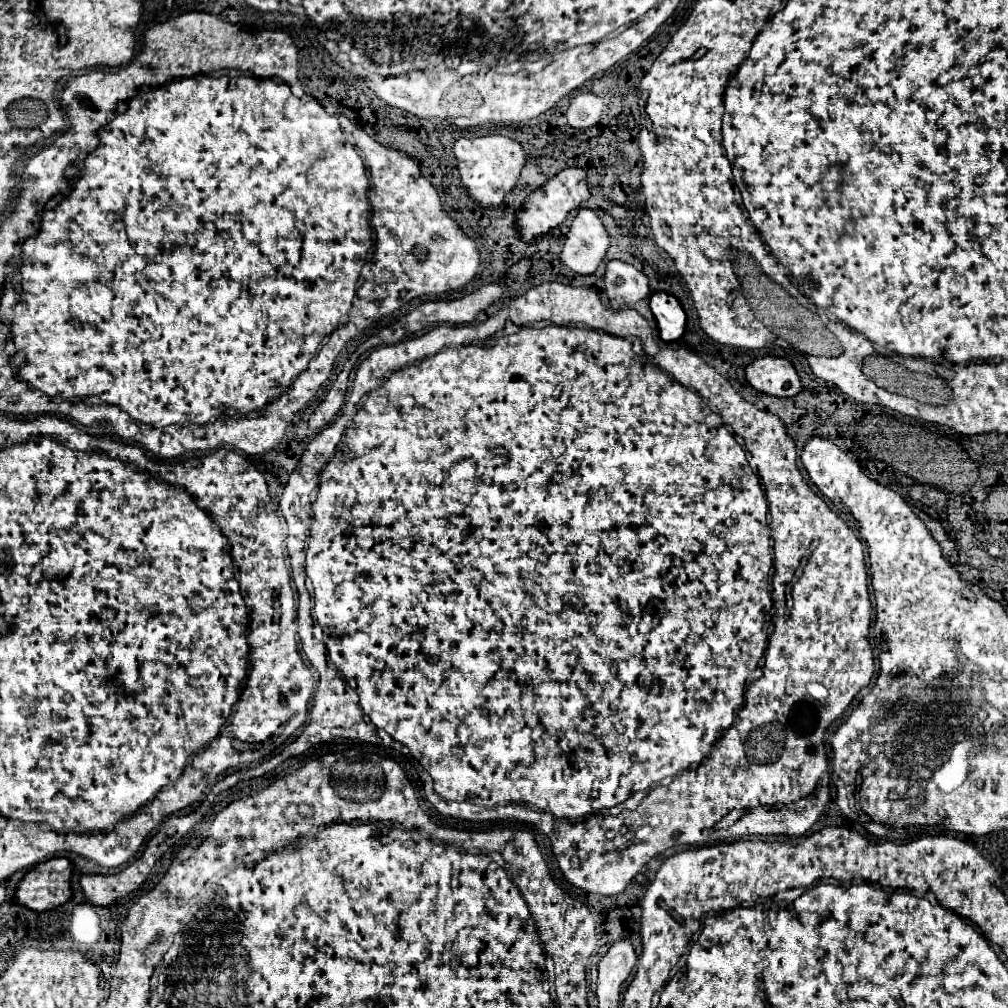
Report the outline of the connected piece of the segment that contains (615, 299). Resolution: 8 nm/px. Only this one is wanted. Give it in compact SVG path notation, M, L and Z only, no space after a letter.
M610 261L604 273L604 291L608 293L612 309L626 309L650 295L648 277L624 261Z

